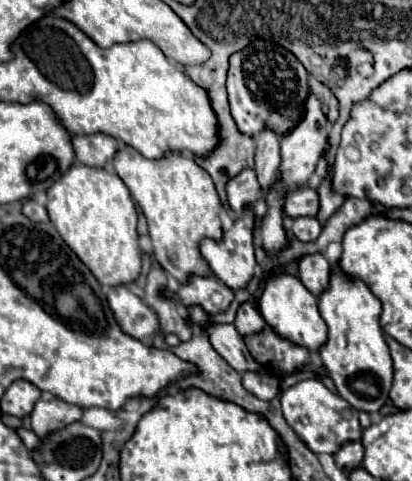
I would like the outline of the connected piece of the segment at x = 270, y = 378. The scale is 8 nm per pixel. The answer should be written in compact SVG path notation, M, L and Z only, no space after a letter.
M247 371L243 375L243 387L253 393L255 397L269 401L273 397L279 395L279 377L275 375L259 375L259 373L251 373Z

